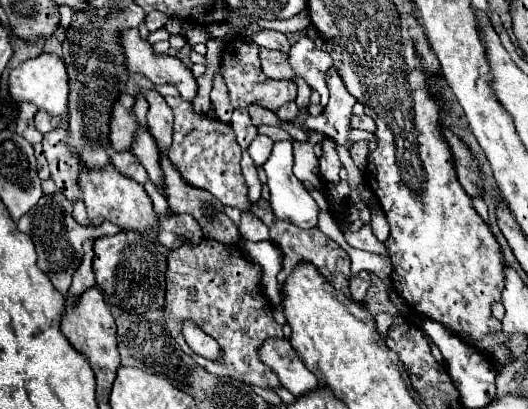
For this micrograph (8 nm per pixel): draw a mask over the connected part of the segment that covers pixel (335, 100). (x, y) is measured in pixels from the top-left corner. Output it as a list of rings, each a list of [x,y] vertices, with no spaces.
[[[334,68],[328,70],[326,84],[330,90],[328,106],[324,108],[320,116],[310,116],[304,120],[303,124],[308,129],[318,130],[326,136],[332,136],[344,148],[352,148],[352,142],[348,142],[348,136],[352,132],[350,116],[352,116],[352,106],[356,100],[352,94],[346,92],[344,82]]]

